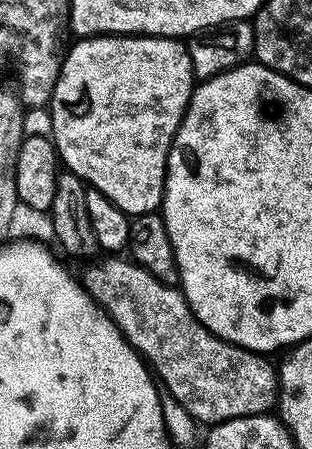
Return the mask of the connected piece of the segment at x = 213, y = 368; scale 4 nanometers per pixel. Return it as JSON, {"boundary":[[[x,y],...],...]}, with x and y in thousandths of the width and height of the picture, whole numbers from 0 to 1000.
{"boundary":[[[346,568],[330,577],[337,581],[308,581],[272,604],[269,617],[263,615],[269,646],[308,668],[311,679],[346,699],[346,708],[385,731],[391,746],[462,797],[510,855],[538,866],[545,880],[628,940],[676,951],[737,933],[856,922],[869,913],[859,909],[888,900],[891,831],[849,788],[779,777],[686,746],[622,702],[567,637],[494,621],[481,604],[439,590],[433,581],[385,568]]]}

